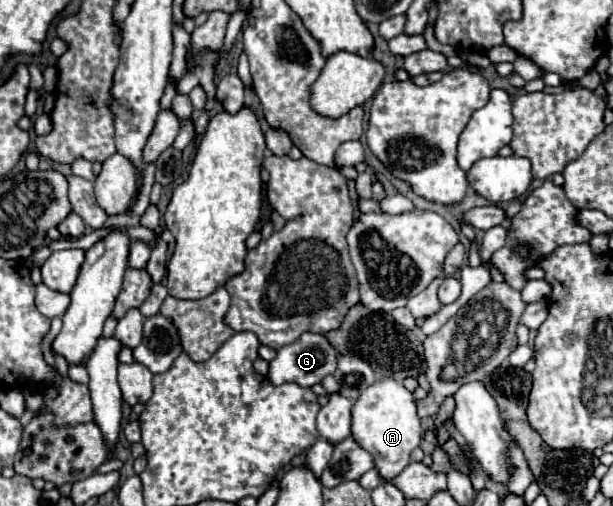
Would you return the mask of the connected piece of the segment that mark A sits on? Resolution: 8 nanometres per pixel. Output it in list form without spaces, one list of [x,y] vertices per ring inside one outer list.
[[[394,379],[368,387],[352,409],[352,437],[374,457],[374,467],[384,481],[400,475],[410,463],[410,453],[422,441],[422,427],[416,415],[414,395],[404,385],[398,385]]]

